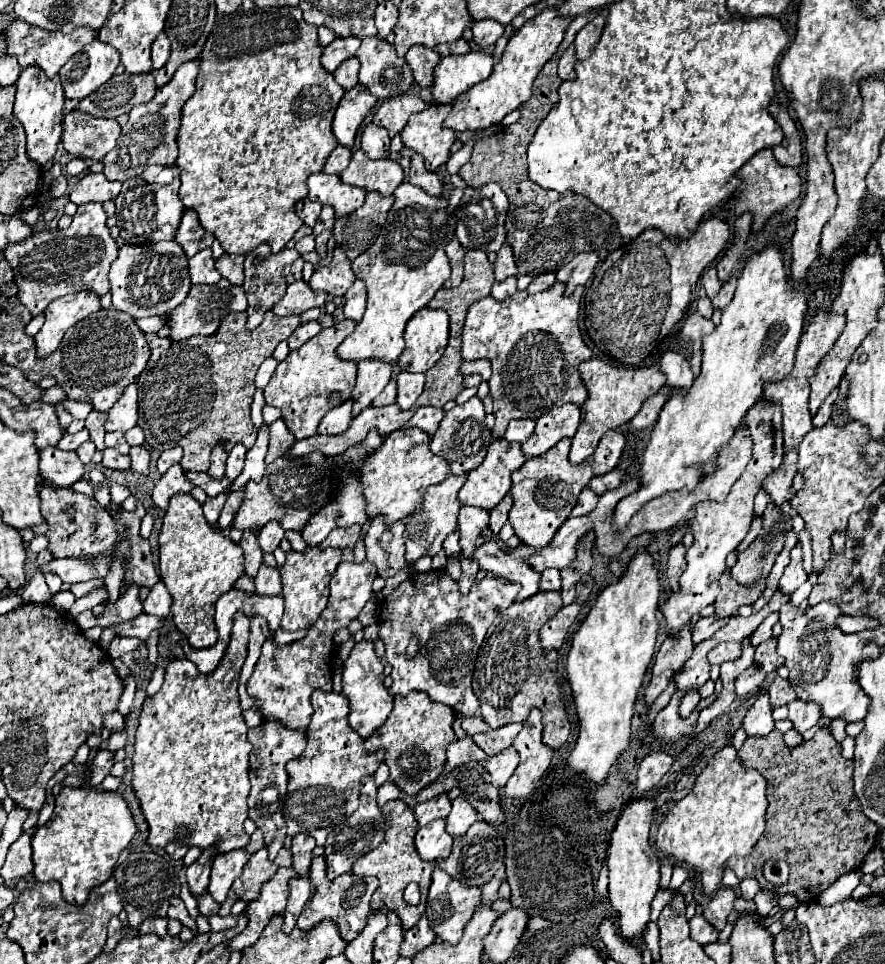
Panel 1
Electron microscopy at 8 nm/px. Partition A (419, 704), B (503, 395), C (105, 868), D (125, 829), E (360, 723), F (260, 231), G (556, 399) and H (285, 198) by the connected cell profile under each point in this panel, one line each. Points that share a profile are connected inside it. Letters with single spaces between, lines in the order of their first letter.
A
B G
C D
E
F H

